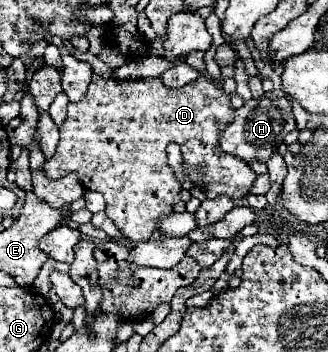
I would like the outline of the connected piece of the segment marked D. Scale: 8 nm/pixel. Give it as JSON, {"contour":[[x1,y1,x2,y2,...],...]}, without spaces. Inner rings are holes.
{"contour":[[93,74,93,80,89,82,89,90,83,100,69,102,69,114,59,126,61,140,57,144,55,156,47,160,43,168,53,180,65,176,65,172,75,172,87,190,97,190,105,196,105,214,113,220,113,224,123,232,125,238,133,242,149,240,159,224,159,218,173,214,173,206,181,200,181,184,167,164,165,150,171,142,177,142,181,146,183,162,189,166,189,176,195,184,205,184,207,198,227,194,237,200,249,192,257,174,249,168,247,162,219,150,217,134,227,122,235,118,233,112,235,110,229,104,229,96,223,92,223,88,217,88,215,82,207,77,200,77,185,84,183,88,169,88,163,84,161,76,117,82,115,78,103,78,99,74],[197,166,203,166,203,176,197,174]]}

